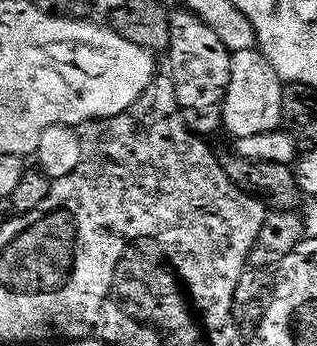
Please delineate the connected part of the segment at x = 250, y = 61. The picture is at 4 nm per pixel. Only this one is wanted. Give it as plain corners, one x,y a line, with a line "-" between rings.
258,49
234,51
231,56
231,83
223,105
223,126
232,134
232,139
248,138
265,132
273,132
277,129
277,122
271,119
271,114
277,114
277,116
283,114
283,103
285,101
283,89
285,89
283,79
273,68
271,61

